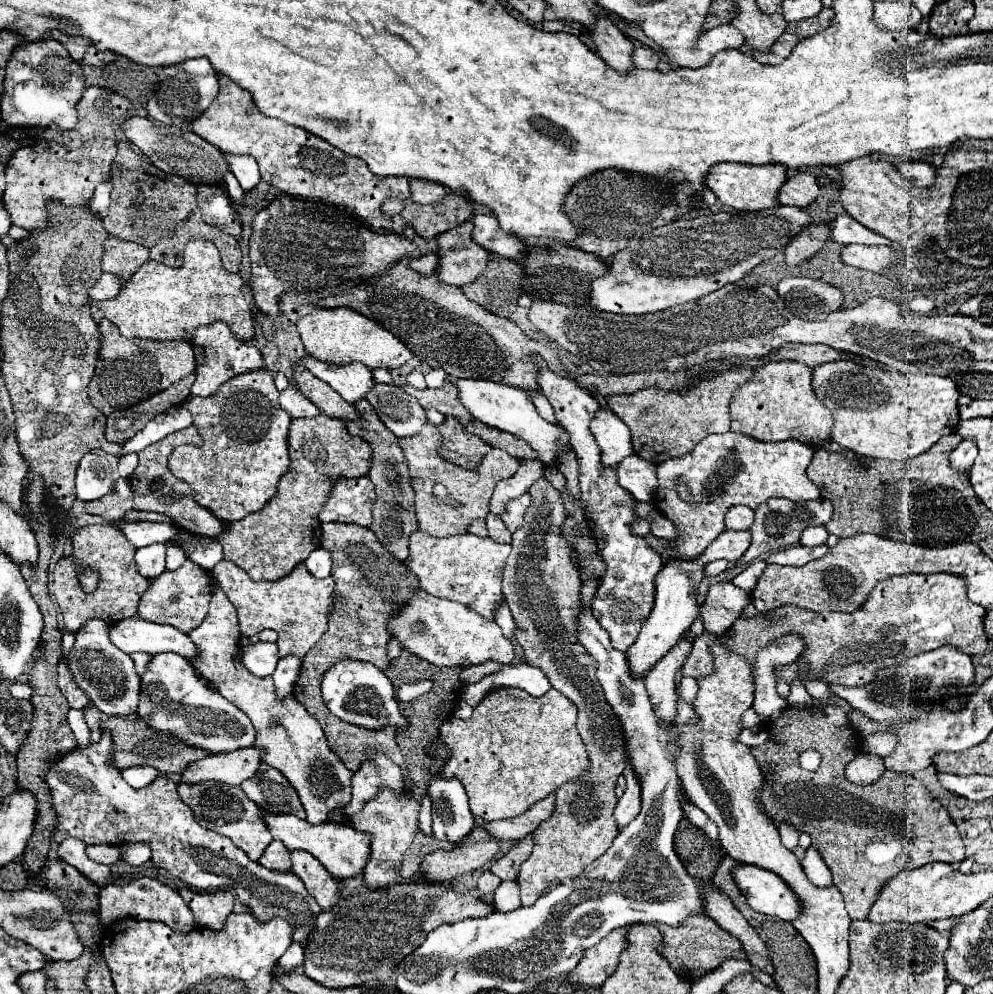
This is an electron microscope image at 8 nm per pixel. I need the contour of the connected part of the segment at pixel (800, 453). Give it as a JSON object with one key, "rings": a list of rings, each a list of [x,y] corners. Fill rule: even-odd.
{"rings":[[[732,431],[708,435],[692,453],[658,465],[658,495],[654,505],[682,531],[682,539],[674,541],[676,549],[686,557],[696,557],[724,531],[724,513],[732,505],[756,509],[772,497],[786,497],[798,503],[818,499],[820,489],[806,475],[812,455],[812,447],[794,439],[762,443]],[[678,485],[684,485],[684,493],[680,493]]]}

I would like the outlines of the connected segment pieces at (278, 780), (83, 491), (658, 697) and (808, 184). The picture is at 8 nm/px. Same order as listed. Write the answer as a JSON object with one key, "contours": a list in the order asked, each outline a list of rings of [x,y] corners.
{"contours":[[[[260,763],[256,775],[246,779],[240,787],[258,807],[270,813],[294,813],[300,819],[306,819],[304,807],[294,787],[280,771],[276,771],[268,763]]],[[[90,451],[78,465],[76,471],[76,497],[94,501],[104,497],[112,487],[110,463],[100,451]]],[[[690,629],[682,635],[682,639],[664,655],[646,675],[646,689],[650,693],[650,701],[662,721],[672,723],[676,717],[676,673],[684,665],[692,651],[692,637]]],[[[802,171],[794,177],[790,177],[780,191],[778,201],[782,205],[798,205],[798,207],[808,207],[810,203],[816,201],[820,195],[818,179],[810,171]]]]}

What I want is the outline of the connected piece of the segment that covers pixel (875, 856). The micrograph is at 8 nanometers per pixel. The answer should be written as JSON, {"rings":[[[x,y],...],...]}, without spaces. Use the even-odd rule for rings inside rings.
{"rings":[[[786,707],[780,713],[780,717],[768,721],[766,731],[768,731],[768,741],[758,747],[750,747],[758,767],[768,769],[758,793],[762,811],[770,817],[770,821],[776,827],[780,827],[782,823],[788,823],[798,833],[808,833],[812,837],[812,845],[818,847],[818,853],[822,855],[828,869],[832,871],[834,885],[844,897],[850,919],[866,919],[882,887],[894,875],[906,869],[914,869],[918,865],[926,865],[930,861],[960,863],[966,857],[962,837],[958,835],[956,825],[952,823],[948,811],[912,775],[884,771],[884,775],[876,783],[866,787],[846,781],[844,767],[860,751],[860,745],[858,745],[856,731],[850,727],[848,717],[840,707],[822,707],[822,709],[820,707],[806,707],[806,709]],[[808,749],[816,749],[822,755],[822,767],[818,767],[816,771],[804,771],[798,763],[800,753]]]}

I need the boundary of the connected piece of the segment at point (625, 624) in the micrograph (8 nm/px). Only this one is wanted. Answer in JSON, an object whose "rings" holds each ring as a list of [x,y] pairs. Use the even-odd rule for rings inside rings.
{"rings":[[[540,357],[538,363],[540,363],[540,375],[538,375],[540,391],[552,403],[560,425],[568,429],[570,441],[578,455],[580,491],[586,507],[586,517],[592,521],[592,531],[596,537],[598,551],[602,553],[608,565],[606,575],[602,577],[602,583],[594,595],[592,615],[608,631],[612,645],[620,651],[626,651],[636,641],[638,631],[642,629],[644,621],[652,611],[654,575],[662,569],[662,557],[654,547],[648,545],[646,537],[638,537],[630,529],[632,523],[636,523],[640,517],[636,515],[636,503],[634,503],[636,499],[618,485],[618,475],[616,475],[618,465],[612,467],[602,465],[600,449],[596,447],[598,443],[590,431],[590,421],[600,411],[598,401],[588,397],[588,393],[584,393],[582,389],[578,389],[573,379],[550,371]]]}

